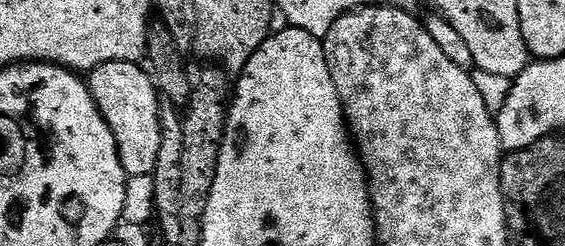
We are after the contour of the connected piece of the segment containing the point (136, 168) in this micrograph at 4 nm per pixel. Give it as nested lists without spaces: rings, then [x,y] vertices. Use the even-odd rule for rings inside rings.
[[[134,60],[105,62],[91,69],[89,87],[105,122],[109,122],[109,130],[117,138],[117,150],[128,177],[151,175],[161,151],[161,93],[150,71]]]

